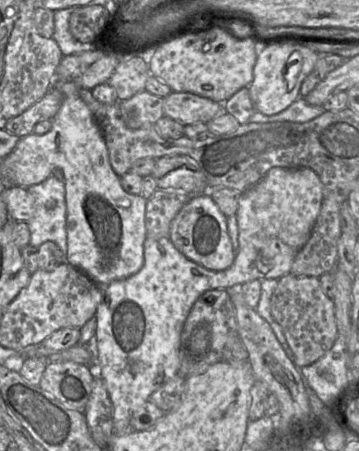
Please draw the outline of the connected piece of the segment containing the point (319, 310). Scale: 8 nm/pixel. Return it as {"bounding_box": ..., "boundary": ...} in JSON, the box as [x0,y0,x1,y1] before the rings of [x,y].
{"bounding_box":[270,273,337,367],"boundary":[[[289,273],[279,278],[277,287],[271,296],[270,312],[274,320],[281,326],[286,341],[293,352],[294,363],[298,367],[307,366],[317,361],[333,346],[337,338],[334,303],[323,293],[319,277],[295,276]]]}

